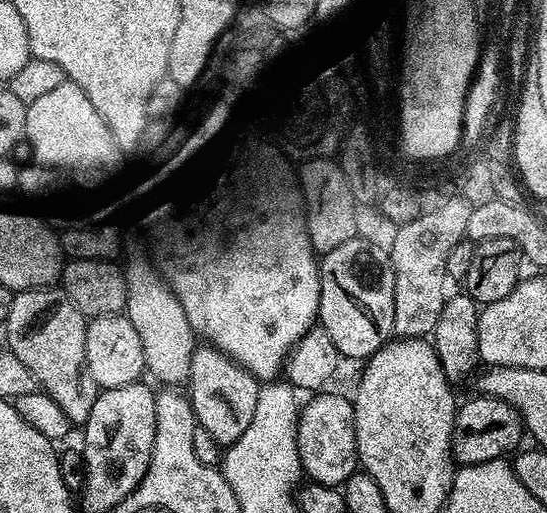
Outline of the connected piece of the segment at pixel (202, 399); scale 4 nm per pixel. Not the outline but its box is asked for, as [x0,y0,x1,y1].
[187,344,259,448]

